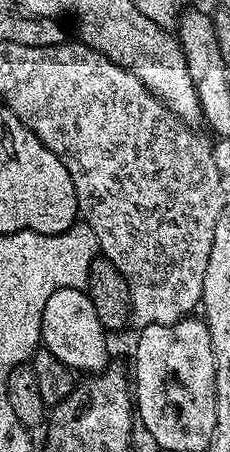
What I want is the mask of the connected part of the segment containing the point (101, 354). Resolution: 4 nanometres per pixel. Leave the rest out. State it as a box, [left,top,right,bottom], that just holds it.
[41,287,108,374]

